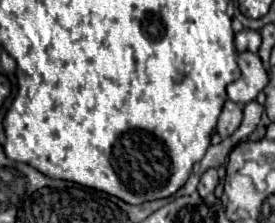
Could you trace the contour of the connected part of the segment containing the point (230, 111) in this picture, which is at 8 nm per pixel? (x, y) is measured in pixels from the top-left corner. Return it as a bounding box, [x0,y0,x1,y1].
[216,100,242,138]

